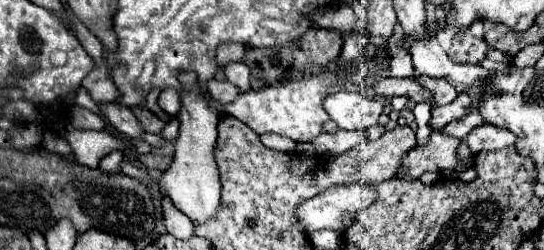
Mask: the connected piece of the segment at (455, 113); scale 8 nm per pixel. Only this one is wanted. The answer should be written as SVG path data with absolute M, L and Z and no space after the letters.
M464 92L464 94L458 94L458 98L456 98L454 102L432 110L430 126L436 128L436 130L440 130L446 122L452 122L452 120L456 120L456 118L462 118L464 114L468 114L470 104L472 104L472 98L470 98L466 92Z

